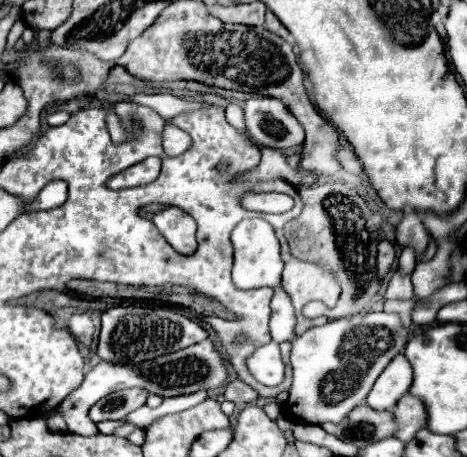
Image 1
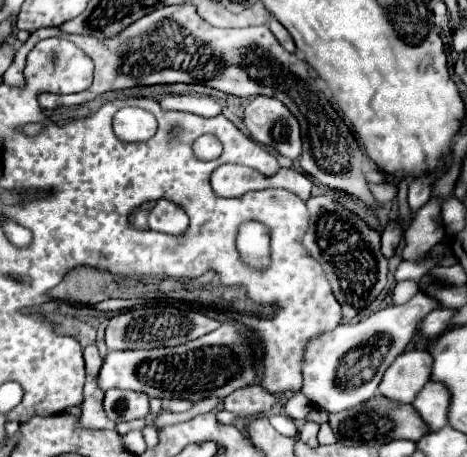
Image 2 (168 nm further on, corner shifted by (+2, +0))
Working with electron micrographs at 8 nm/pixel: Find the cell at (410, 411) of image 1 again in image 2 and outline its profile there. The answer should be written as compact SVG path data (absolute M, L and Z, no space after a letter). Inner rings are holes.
M427 382L413 400L413 408L417 410L429 432L447 426L445 420L447 404L449 404L449 394L445 392L445 386L437 382Z

